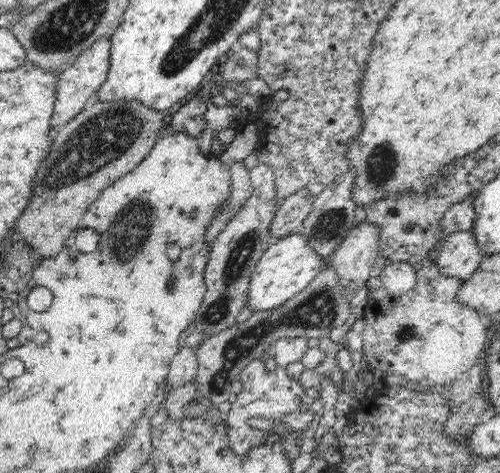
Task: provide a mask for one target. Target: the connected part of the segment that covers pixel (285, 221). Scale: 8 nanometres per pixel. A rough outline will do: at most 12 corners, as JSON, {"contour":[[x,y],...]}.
{"contour":[[302,187],[277,206],[272,238],[302,233],[315,197]]}

